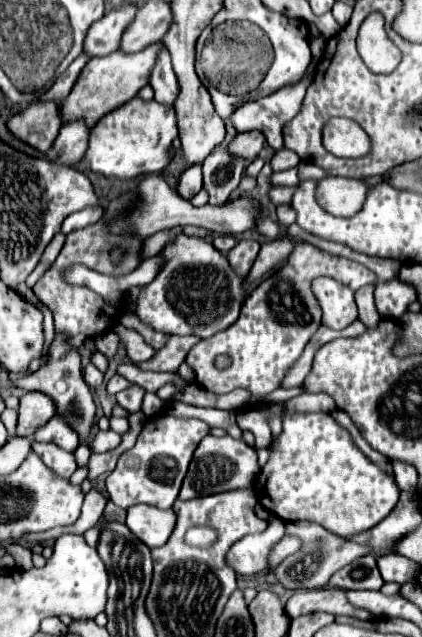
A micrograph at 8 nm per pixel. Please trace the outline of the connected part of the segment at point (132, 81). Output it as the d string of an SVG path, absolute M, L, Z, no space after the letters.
M154 42L148 48L134 52L134 54L116 50L108 56L90 58L90 62L84 66L78 82L74 84L72 92L64 98L64 122L76 120L76 116L84 116L84 120L88 120L88 124L94 126L102 116L106 116L108 112L116 110L118 106L126 104L128 100L132 100L136 96L136 92L150 82L152 64L158 62L162 46L164 46L162 42Z

